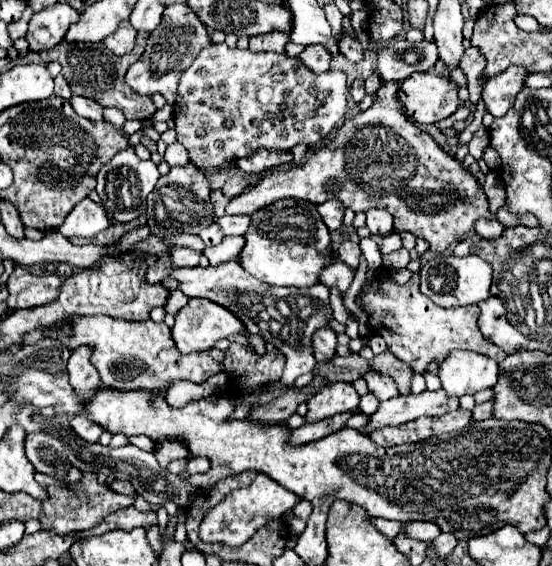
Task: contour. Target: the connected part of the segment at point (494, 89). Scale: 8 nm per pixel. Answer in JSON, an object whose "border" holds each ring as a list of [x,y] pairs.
{"border":[[[508,67],[502,73],[488,77],[482,87],[482,101],[490,115],[502,117],[514,103],[516,93],[524,87],[524,77],[528,75],[526,69]]]}

